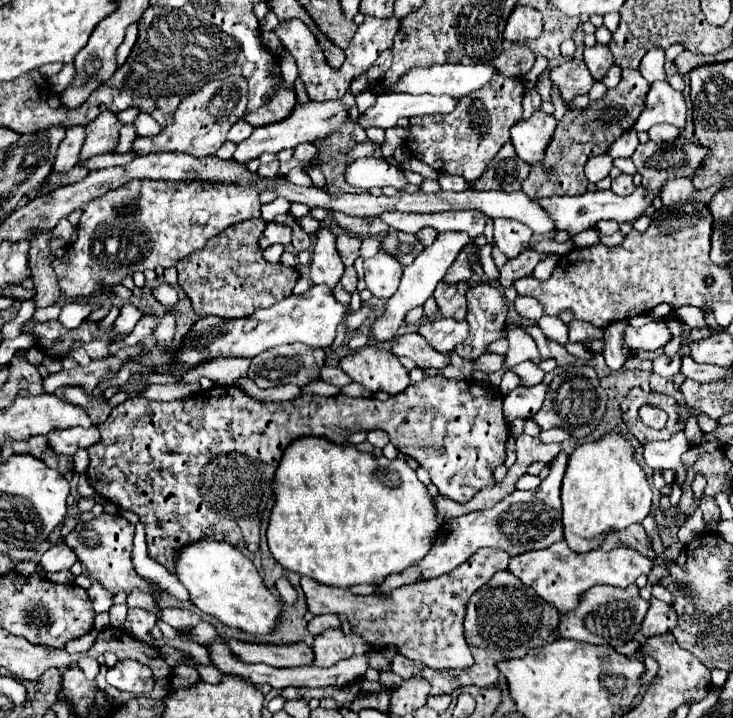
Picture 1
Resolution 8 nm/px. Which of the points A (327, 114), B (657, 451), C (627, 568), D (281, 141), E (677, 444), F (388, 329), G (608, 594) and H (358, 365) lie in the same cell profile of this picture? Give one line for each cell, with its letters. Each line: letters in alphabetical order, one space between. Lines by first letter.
A D
B E
C
F
G
H

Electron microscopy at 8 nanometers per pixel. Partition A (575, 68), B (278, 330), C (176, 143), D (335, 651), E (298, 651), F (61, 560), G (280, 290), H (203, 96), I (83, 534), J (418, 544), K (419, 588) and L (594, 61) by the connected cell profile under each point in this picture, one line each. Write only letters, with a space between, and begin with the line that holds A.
A
B
C H
D
E
F
G
I
J
K
L

